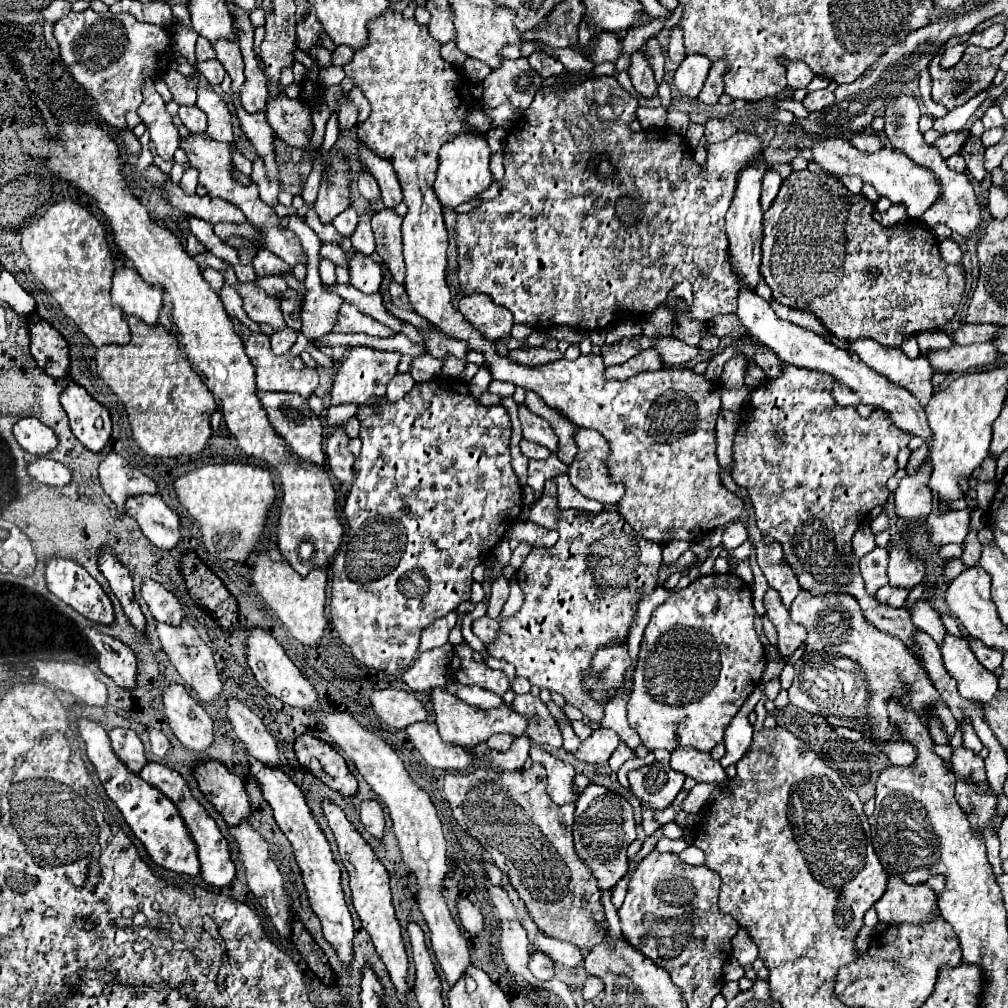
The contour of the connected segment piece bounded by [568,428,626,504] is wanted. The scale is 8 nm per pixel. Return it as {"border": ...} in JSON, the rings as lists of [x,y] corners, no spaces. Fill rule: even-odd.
{"border":[[[580,428],[576,434],[578,444],[578,458],[570,464],[568,476],[570,482],[588,498],[604,502],[604,504],[616,504],[620,496],[624,496],[626,488],[624,484],[616,484],[612,476],[608,476],[608,444],[600,436],[600,432],[592,432],[586,428]]]}

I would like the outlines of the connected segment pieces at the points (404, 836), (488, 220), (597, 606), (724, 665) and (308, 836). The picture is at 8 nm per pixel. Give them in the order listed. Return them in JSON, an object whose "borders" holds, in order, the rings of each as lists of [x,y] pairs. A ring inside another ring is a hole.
{"borders":[[[[330,712],[326,714],[326,726],[322,728],[328,732],[334,742],[348,754],[348,758],[356,764],[358,772],[364,776],[364,780],[372,786],[372,790],[384,800],[384,804],[390,810],[392,828],[400,842],[400,852],[404,864],[414,872],[416,884],[418,884],[418,908],[424,914],[424,920],[430,928],[430,942],[432,950],[442,966],[442,972],[446,974],[448,984],[452,986],[470,964],[470,950],[468,940],[458,930],[454,918],[450,916],[450,910],[446,906],[444,894],[442,894],[442,882],[446,878],[446,840],[442,834],[440,818],[436,816],[436,808],[430,800],[430,796],[418,786],[412,784],[412,778],[406,774],[406,768],[400,758],[394,758],[394,750],[376,734],[362,728],[350,714],[346,712]]],[[[598,76],[598,78],[588,78],[576,88],[552,88],[544,86],[536,92],[534,102],[530,108],[524,112],[524,116],[518,118],[518,122],[508,130],[506,146],[504,146],[504,168],[506,176],[502,178],[500,186],[500,196],[488,202],[482,202],[476,210],[460,214],[456,222],[456,242],[458,242],[458,280],[460,286],[466,294],[488,294],[496,304],[506,306],[514,314],[516,324],[528,324],[530,328],[548,328],[548,322],[552,324],[568,324],[576,330],[595,330],[606,328],[612,324],[622,314],[650,314],[660,302],[666,300],[666,294],[672,290],[674,284],[688,280],[694,288],[694,304],[690,306],[688,316],[698,318],[702,322],[708,322],[710,316],[714,314],[735,313],[737,310],[737,298],[740,286],[728,260],[728,236],[724,230],[724,214],[730,206],[732,194],[734,194],[734,184],[736,184],[736,174],[740,168],[744,168],[746,162],[754,160],[756,156],[762,156],[762,146],[754,134],[748,132],[736,132],[736,136],[730,136],[724,142],[712,144],[712,150],[708,148],[708,158],[704,166],[696,166],[692,160],[690,146],[686,144],[684,136],[676,134],[670,128],[664,130],[644,130],[644,132],[632,132],[630,122],[636,120],[636,108],[638,100],[632,98],[614,76]],[[594,154],[608,154],[608,160],[618,170],[618,176],[612,180],[600,182],[594,172],[586,170],[588,160]]],[[[575,509],[568,512],[560,512],[556,520],[548,520],[548,529],[555,529],[559,533],[558,542],[552,548],[533,547],[520,570],[516,572],[516,580],[524,592],[524,604],[522,608],[512,616],[500,622],[500,638],[490,644],[486,650],[490,656],[506,660],[514,664],[516,674],[530,680],[532,686],[546,688],[550,692],[558,692],[564,696],[564,700],[572,706],[576,706],[590,722],[602,724],[604,720],[604,708],[608,700],[594,700],[588,690],[584,688],[584,676],[592,664],[592,656],[604,648],[604,644],[622,644],[628,640],[630,626],[636,618],[638,602],[642,596],[648,596],[658,586],[658,568],[662,564],[662,546],[658,542],[648,542],[640,538],[640,564],[636,564],[636,576],[632,576],[632,584],[624,584],[620,592],[608,592],[608,584],[604,580],[592,580],[592,560],[588,560],[588,554],[592,548],[602,548],[604,538],[620,538],[620,534],[631,528],[626,520],[618,512],[588,513]]],[[[734,574],[700,576],[658,606],[644,630],[640,656],[634,670],[634,690],[628,702],[628,722],[640,734],[648,750],[696,748],[710,752],[724,738],[724,730],[744,700],[760,684],[766,668],[764,646],[754,630],[752,592]]],[[[248,758],[248,760],[252,766],[252,776],[258,780],[258,784],[264,792],[264,798],[272,806],[274,818],[276,818],[280,830],[286,834],[286,838],[294,846],[294,856],[296,856],[296,862],[302,870],[302,878],[304,878],[304,886],[306,886],[312,910],[318,914],[318,918],[322,922],[324,938],[336,948],[340,962],[348,964],[352,960],[354,928],[352,928],[352,918],[350,918],[350,912],[348,912],[348,906],[344,900],[344,892],[340,886],[340,868],[332,858],[330,844],[328,844],[322,828],[314,820],[302,790],[284,774],[284,770],[270,768],[254,758]]]]}

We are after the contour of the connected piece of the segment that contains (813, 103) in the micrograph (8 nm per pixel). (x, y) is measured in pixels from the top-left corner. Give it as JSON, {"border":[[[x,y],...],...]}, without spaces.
{"border":[[[824,88],[824,90],[816,90],[816,92],[810,92],[810,94],[806,94],[806,98],[802,100],[802,104],[808,108],[808,110],[822,110],[822,108],[826,108],[828,104],[832,104],[834,102],[834,94],[828,90],[828,88]]]}

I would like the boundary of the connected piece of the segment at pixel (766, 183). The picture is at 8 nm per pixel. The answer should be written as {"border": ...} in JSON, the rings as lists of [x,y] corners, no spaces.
{"border":[[[766,172],[764,174],[764,180],[762,180],[762,198],[760,198],[760,206],[762,210],[766,212],[770,208],[770,204],[774,202],[776,194],[778,194],[778,188],[782,184],[782,176],[778,172]]]}

